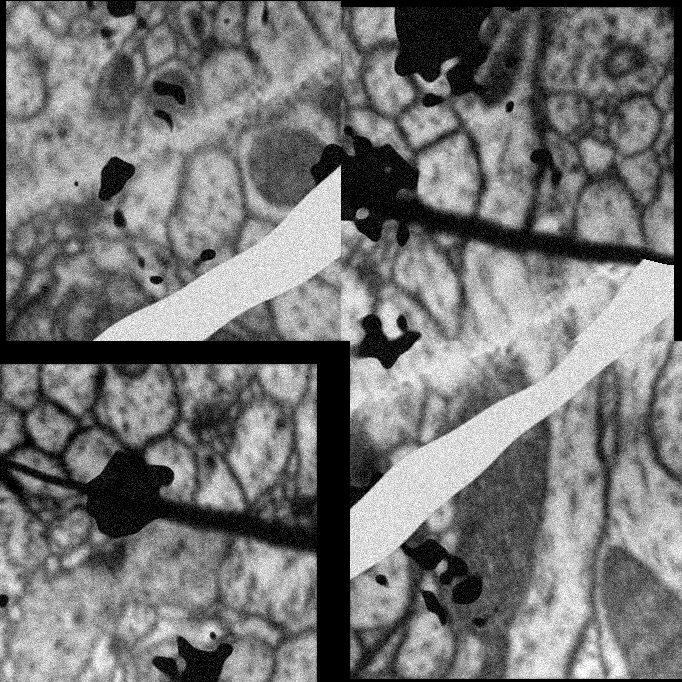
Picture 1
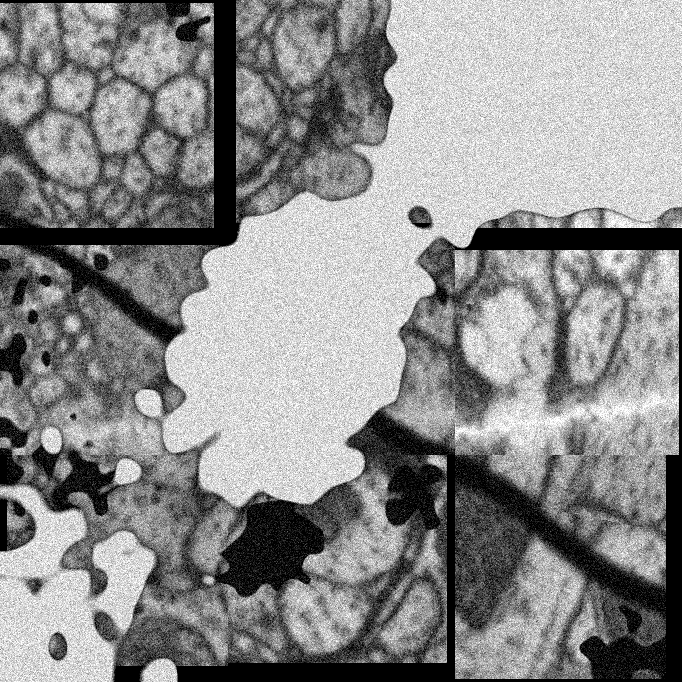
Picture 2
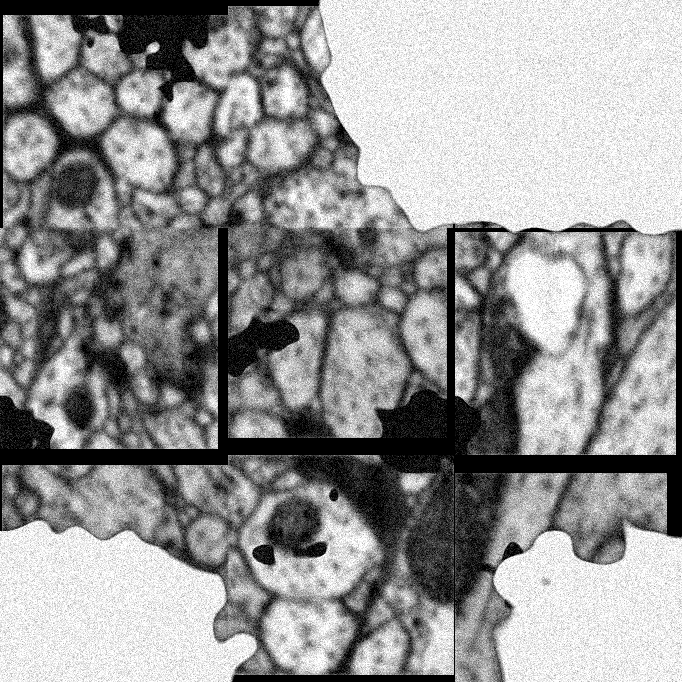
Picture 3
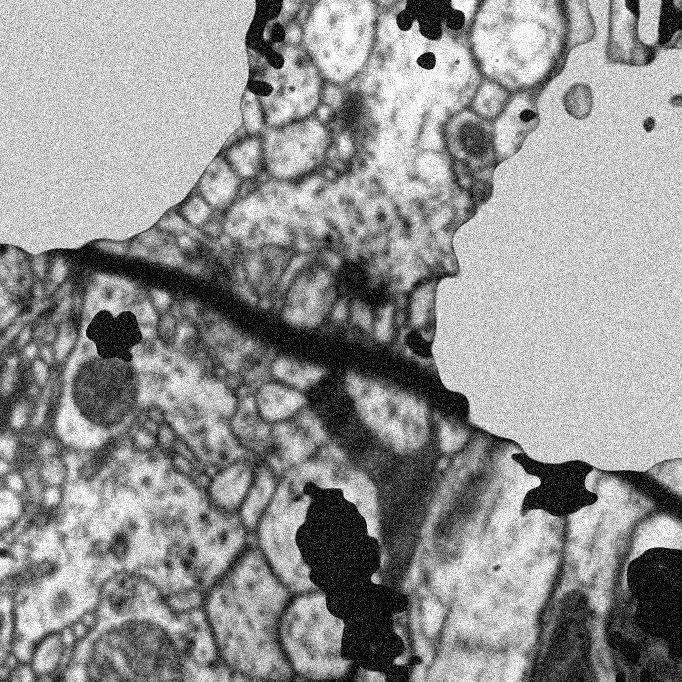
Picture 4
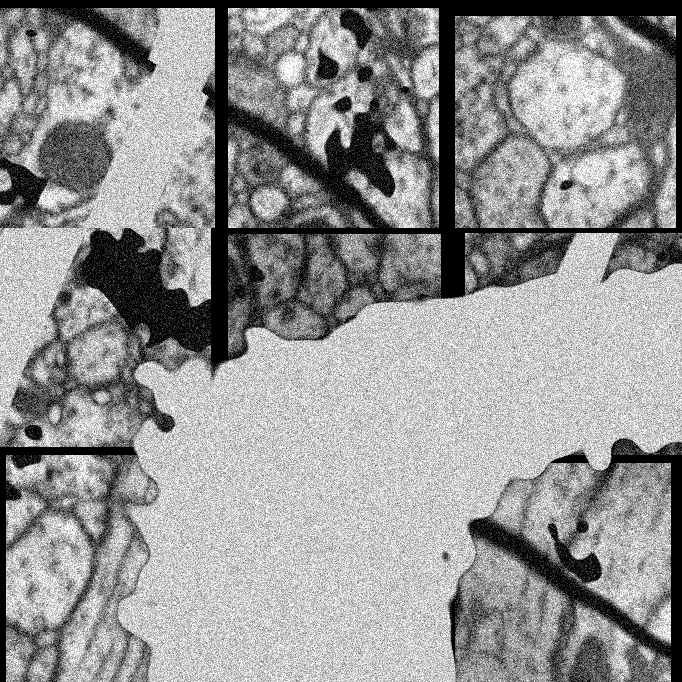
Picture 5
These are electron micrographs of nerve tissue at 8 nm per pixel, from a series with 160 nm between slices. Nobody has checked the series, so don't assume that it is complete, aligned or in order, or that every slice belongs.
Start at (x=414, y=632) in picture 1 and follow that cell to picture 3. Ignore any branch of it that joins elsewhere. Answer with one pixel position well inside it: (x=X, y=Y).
(x=375, y=663)

